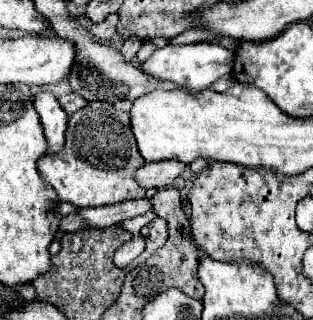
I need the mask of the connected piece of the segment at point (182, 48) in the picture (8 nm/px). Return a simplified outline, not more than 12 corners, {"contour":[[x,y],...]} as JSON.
{"contour":[[216,43],[164,45],[140,67],[202,91],[232,73],[234,53]]}

